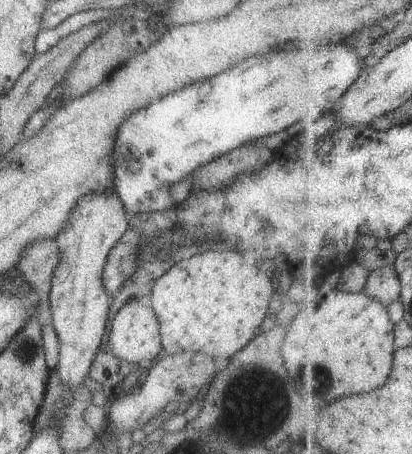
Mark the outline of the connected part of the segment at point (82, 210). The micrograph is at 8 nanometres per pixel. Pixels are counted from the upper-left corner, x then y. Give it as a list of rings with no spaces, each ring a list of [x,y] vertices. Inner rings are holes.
[[[113,191],[92,192],[87,196],[82,196],[75,203],[63,228],[54,237],[59,249],[59,264],[53,269],[46,291],[49,298],[52,327],[59,341],[59,358],[55,370],[69,388],[82,384],[82,379],[89,372],[92,358],[100,345],[101,335],[107,326],[110,299],[102,285],[103,267],[110,248],[122,237],[122,233],[128,227],[131,227],[131,225],[124,219],[123,205]]]

